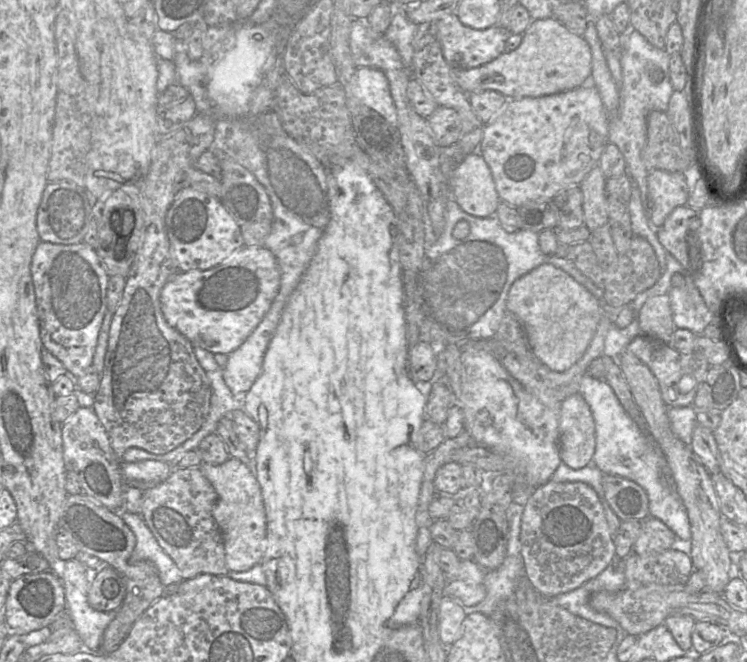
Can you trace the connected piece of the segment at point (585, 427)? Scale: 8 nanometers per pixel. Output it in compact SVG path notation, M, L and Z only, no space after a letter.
M579 393L566 398L559 412L559 449L562 463L572 469L592 464L595 422L590 407Z

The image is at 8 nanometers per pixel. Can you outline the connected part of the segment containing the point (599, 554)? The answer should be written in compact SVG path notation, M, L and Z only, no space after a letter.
M547 481L545 484L533 490L529 497L521 516L521 531L520 531L521 555L524 563L524 575L530 580L534 588L544 597L555 597L559 594L570 592L590 579L598 576L612 561L616 555L616 549L613 543L613 538L609 531L609 526L606 520L604 509L594 489L583 482L554 482Z

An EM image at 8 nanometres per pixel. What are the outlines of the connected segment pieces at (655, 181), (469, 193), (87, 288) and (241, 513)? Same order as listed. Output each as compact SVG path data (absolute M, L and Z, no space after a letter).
M653 169L649 171L647 184L648 217L660 227L674 208L687 204L690 190L683 172Z
M479 152L466 155L456 165L449 189L461 209L476 217L495 216L501 202L492 172Z
M40 241L33 254L31 275L43 347L59 359L72 378L84 375L93 363L98 334L107 312L109 275L96 250L86 243L71 245Z
M230 457L222 464L202 463L200 469L218 495L213 517L223 534L226 565L230 571L249 570L261 563L267 531L262 492L251 462Z

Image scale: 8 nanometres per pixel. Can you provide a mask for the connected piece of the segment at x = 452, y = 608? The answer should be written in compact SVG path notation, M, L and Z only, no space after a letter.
M443 596L438 610L439 637L443 645L451 646L459 639L467 613L454 598Z

